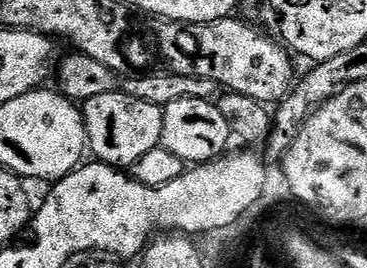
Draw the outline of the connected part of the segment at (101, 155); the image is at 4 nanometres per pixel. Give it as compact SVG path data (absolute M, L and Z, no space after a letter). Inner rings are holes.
M125 90L97 94L97 98L86 100L82 110L83 121L87 127L89 152L96 161L127 170L137 162L137 158L149 154L149 150L158 148L163 143L162 107L153 102L145 102L141 98L133 98Z

